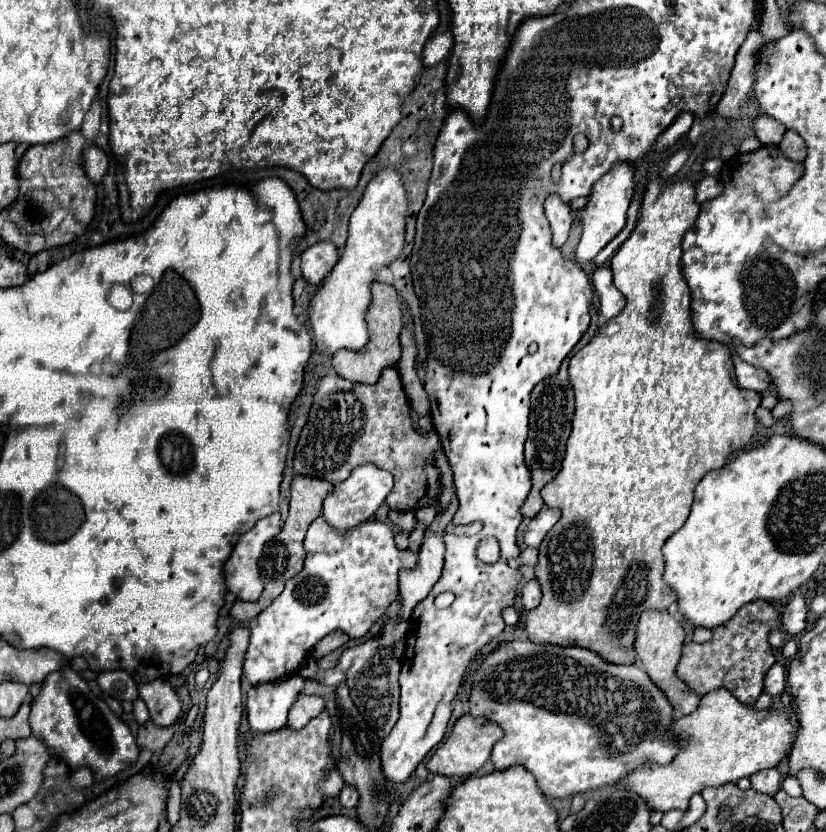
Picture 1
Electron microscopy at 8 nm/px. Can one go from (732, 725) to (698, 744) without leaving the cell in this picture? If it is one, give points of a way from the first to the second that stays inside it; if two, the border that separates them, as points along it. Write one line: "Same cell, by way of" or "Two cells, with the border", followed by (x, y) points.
Same cell, by way of (728, 739), (698, 747)

